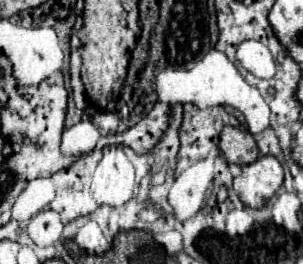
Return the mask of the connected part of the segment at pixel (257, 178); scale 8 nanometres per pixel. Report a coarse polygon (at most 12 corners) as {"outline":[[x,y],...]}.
{"outline":[[276,157],[244,165],[234,191],[246,207],[260,209],[282,187]]}

